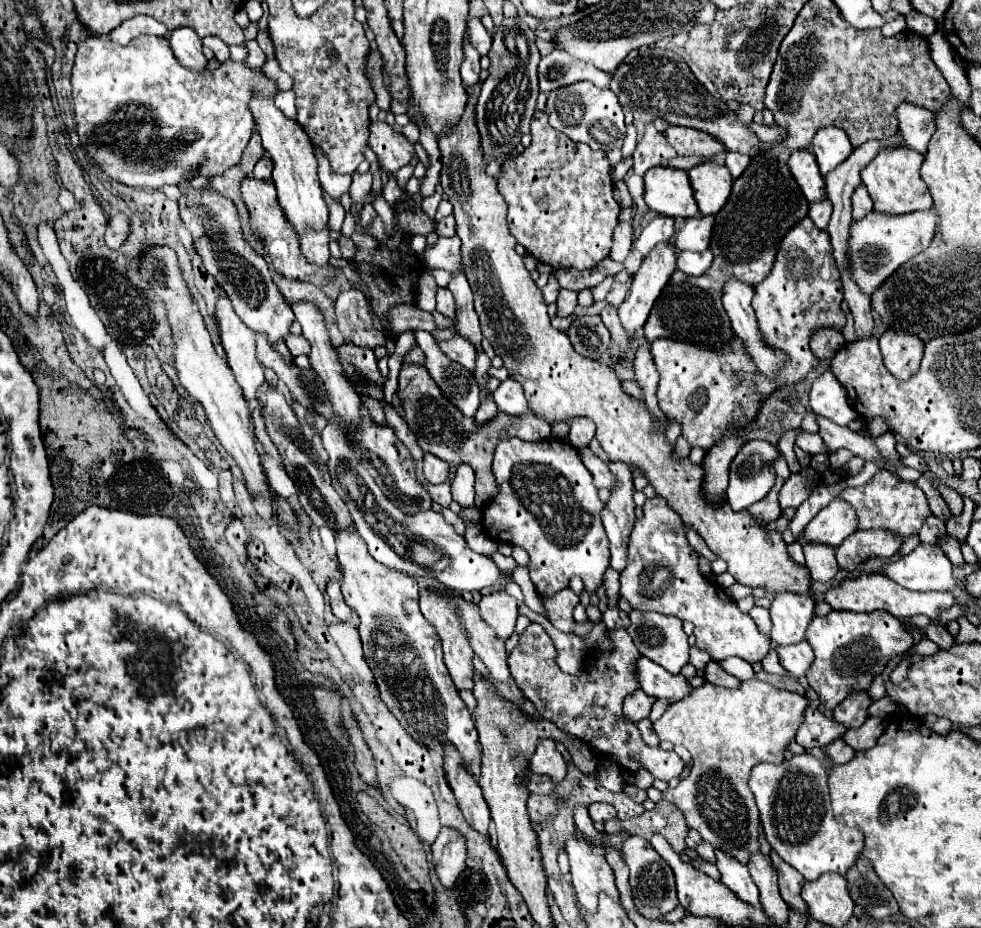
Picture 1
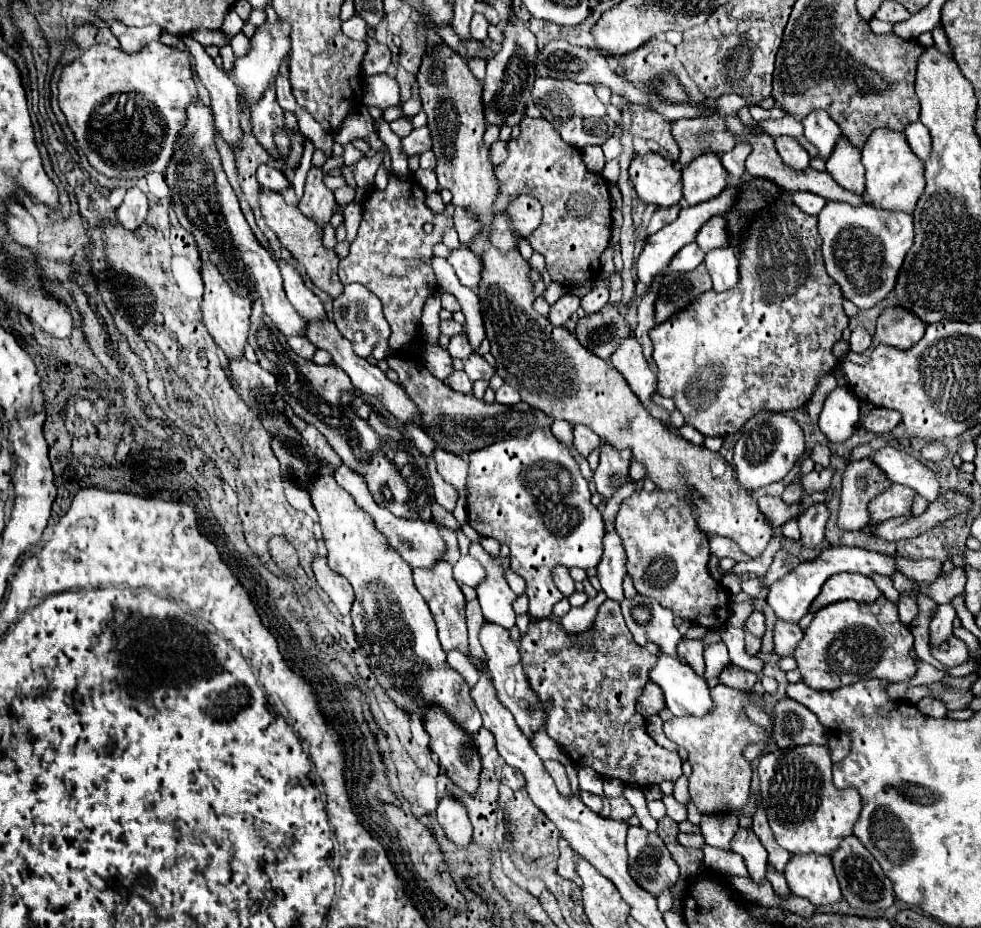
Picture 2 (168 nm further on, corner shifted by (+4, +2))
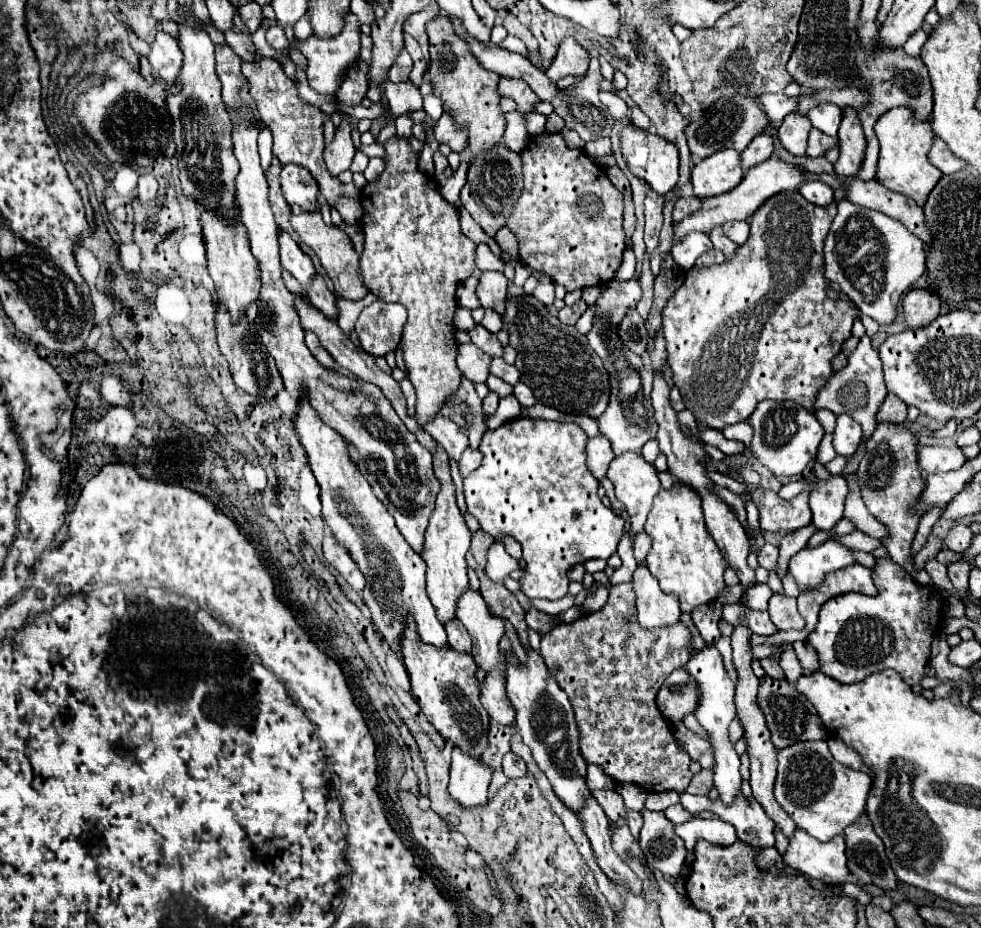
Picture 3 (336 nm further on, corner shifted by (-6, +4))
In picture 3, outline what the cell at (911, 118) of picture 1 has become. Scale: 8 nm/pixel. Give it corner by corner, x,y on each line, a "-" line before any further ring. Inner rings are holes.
934,136
934,142
932,142
932,148
928,152
928,160
942,172
942,174
952,174
952,172
958,172
964,168
964,162
960,158
956,158
946,142
938,136

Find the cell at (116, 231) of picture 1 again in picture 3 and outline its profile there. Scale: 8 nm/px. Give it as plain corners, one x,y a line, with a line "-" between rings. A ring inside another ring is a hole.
146,174
146,176
140,176
138,180
138,198
140,202
150,202
156,198
156,190
158,190
158,182
154,180
154,176

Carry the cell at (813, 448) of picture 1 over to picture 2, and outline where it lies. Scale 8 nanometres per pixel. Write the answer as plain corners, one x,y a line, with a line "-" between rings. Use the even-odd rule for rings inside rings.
818,444
818,446
812,450
810,458
812,458
816,464
828,466
828,464
830,464
830,450
828,450
828,446
822,446
822,444

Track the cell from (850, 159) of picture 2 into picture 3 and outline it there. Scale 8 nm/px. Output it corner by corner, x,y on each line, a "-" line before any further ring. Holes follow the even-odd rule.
844,108
844,118
838,130
838,146
840,156
834,164
834,172
842,176
856,176
862,168
864,154
866,154
866,136
854,114
854,108

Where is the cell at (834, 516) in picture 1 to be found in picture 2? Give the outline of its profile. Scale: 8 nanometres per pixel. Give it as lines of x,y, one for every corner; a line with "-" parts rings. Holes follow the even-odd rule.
862,458
858,462
850,462
842,476
838,526
846,530
866,526
870,522
868,502
890,486
892,482
884,472
880,472
880,468
876,468
876,464
872,464
872,460

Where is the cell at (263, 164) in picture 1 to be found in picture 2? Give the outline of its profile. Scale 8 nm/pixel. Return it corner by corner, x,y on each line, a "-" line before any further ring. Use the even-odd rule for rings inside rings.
260,164
258,168
258,182
264,190
272,190
272,192
284,192
288,190
292,184
288,182
288,178
284,176
282,168
276,164

